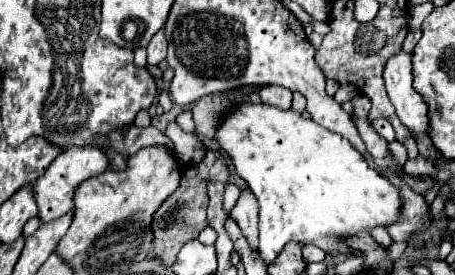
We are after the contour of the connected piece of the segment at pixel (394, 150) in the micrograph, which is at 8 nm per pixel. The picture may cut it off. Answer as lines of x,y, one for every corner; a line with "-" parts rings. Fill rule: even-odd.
393,141
389,144
389,146
389,154
394,159
396,167
399,169
403,169
405,162
408,158
407,149
399,141

